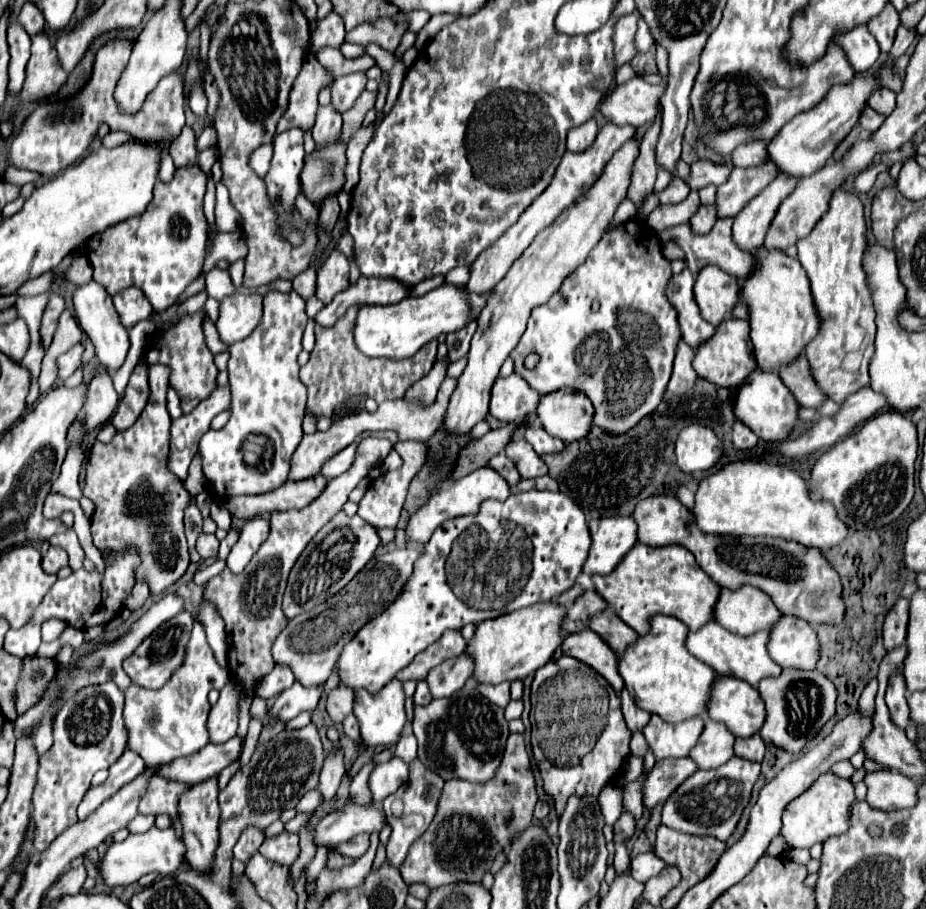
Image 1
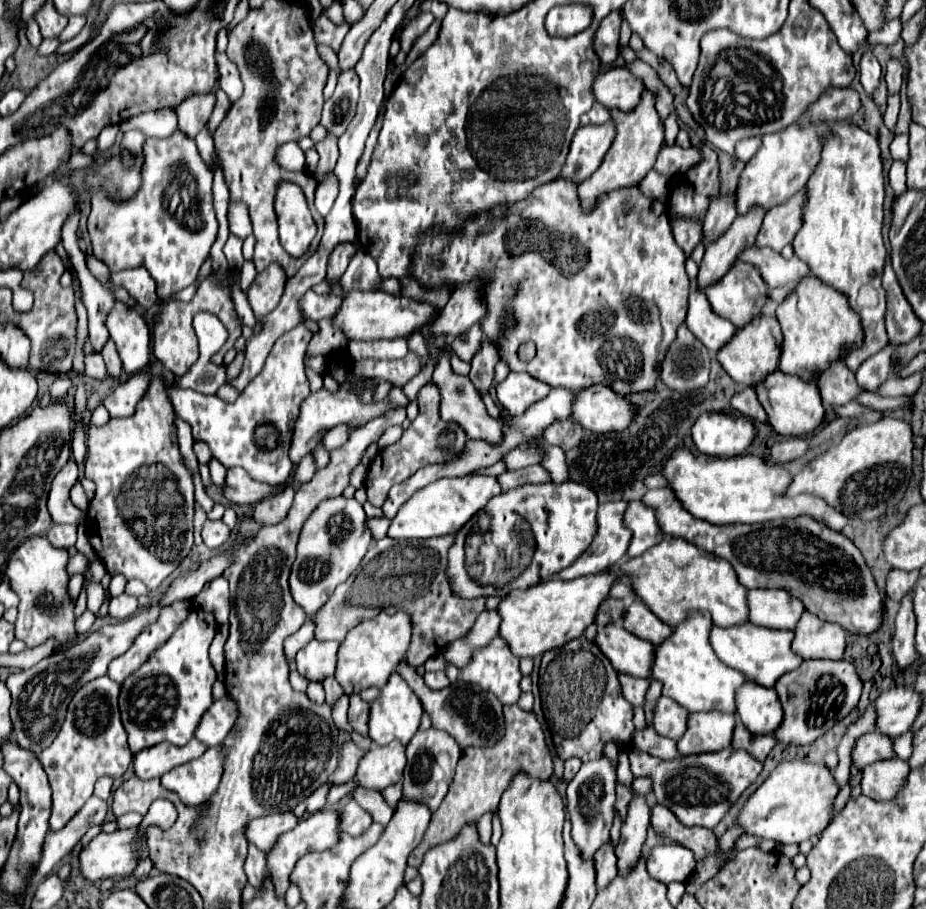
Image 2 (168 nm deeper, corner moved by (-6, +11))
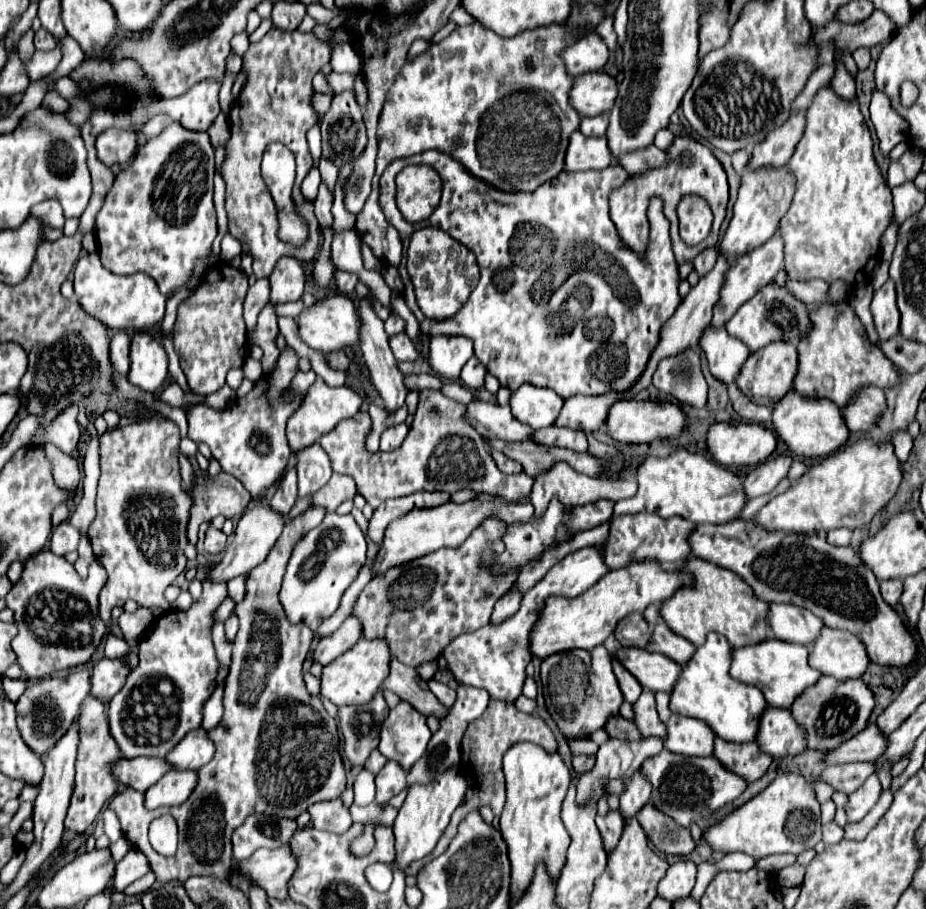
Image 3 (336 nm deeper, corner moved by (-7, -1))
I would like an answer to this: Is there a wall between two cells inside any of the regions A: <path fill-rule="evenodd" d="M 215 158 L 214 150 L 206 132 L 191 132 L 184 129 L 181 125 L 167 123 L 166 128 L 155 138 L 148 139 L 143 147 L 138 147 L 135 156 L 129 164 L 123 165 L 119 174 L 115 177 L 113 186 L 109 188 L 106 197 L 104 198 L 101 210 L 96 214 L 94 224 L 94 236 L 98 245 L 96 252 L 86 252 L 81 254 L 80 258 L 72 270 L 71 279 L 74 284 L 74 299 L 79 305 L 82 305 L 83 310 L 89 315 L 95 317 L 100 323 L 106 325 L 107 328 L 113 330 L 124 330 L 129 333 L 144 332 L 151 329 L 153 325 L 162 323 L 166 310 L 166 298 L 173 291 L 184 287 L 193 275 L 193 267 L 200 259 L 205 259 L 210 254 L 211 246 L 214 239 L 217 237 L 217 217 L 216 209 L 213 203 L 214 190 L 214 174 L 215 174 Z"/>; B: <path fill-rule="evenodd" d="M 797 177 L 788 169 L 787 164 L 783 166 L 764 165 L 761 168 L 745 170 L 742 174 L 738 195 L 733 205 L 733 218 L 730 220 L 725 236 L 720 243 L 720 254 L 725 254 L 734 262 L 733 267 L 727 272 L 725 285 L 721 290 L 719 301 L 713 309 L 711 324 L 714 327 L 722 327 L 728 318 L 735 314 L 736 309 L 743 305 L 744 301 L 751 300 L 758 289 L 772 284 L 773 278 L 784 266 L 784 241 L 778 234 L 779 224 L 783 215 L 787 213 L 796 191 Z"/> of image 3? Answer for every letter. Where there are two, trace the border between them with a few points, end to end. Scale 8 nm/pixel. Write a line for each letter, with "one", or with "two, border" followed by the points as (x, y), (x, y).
A: two, border (97, 251), (102, 265), (115, 274), (127, 275), (144, 272), (150, 276), (165, 298)
B: two, border (777, 234), (774, 234), (749, 252), (744, 252), (733, 261)

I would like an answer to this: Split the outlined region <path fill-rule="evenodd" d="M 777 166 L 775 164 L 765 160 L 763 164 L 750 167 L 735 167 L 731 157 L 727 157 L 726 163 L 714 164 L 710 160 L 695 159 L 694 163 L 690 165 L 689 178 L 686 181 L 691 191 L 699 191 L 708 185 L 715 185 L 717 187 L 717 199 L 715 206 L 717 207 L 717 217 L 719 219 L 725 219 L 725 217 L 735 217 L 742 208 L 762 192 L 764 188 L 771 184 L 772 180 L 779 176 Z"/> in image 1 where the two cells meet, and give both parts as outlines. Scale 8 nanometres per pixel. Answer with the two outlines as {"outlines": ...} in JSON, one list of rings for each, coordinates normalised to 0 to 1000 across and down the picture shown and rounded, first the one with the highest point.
{"outlines":[[[[785,173],[784,179],[771,180],[767,176],[751,175],[749,179],[745,182],[744,196],[741,199],[746,210],[755,210],[765,204],[782,202],[782,199],[786,199],[787,190],[790,190],[790,186],[794,185],[789,173]]],[[[826,176],[824,180],[810,184],[794,184],[786,199],[774,206],[774,239],[794,239],[801,229],[841,194],[839,183]]]]}

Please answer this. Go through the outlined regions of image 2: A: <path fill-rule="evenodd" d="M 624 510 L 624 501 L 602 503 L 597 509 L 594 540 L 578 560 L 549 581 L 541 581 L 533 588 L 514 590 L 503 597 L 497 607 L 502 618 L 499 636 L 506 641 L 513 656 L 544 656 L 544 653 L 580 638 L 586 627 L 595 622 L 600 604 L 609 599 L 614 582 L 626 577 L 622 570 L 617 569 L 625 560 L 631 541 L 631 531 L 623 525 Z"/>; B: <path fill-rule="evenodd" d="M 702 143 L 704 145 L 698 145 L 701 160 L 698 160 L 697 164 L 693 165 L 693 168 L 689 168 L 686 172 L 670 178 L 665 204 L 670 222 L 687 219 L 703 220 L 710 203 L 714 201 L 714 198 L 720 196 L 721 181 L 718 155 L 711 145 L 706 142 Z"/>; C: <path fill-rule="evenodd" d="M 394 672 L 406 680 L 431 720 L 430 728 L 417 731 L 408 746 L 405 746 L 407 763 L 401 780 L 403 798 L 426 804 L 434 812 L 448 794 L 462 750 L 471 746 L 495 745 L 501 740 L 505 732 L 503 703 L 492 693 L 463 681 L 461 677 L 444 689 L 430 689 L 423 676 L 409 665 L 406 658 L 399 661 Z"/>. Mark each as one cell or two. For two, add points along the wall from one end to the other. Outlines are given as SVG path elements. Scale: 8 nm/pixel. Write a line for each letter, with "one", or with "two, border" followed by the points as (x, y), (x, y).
A: two, border (616, 568), (609, 567), (599, 572), (570, 579), (562, 579), (557, 576)
B: one
C: two, border (431, 726), (446, 731), (462, 749)

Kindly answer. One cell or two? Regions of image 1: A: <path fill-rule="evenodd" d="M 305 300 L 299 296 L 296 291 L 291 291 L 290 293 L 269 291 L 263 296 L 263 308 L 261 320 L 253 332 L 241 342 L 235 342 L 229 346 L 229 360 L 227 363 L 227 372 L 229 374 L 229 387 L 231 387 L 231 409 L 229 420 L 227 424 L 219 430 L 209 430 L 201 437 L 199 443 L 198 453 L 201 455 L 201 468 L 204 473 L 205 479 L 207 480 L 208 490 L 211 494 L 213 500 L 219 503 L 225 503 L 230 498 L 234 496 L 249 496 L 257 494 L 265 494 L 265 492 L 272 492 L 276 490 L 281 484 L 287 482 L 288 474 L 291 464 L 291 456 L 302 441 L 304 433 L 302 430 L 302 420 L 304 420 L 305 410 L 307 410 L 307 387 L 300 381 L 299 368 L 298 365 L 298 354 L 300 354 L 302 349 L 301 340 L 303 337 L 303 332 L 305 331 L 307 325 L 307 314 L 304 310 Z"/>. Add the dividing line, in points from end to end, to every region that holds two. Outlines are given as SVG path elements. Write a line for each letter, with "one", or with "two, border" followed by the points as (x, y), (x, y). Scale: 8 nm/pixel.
A: one

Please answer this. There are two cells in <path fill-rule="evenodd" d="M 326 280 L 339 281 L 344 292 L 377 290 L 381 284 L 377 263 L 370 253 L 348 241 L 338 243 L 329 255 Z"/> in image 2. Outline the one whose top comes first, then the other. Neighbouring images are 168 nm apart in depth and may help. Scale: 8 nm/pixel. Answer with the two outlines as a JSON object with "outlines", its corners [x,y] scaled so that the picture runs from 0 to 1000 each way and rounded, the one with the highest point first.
{"outlines":[[[[373,265],[365,267],[354,284],[352,308],[356,311],[366,309],[386,275],[387,272],[384,272],[382,266]]],[[[386,275],[366,310],[371,321],[381,321],[381,318],[407,319],[407,315],[411,312],[411,305],[406,287],[395,275]]]]}

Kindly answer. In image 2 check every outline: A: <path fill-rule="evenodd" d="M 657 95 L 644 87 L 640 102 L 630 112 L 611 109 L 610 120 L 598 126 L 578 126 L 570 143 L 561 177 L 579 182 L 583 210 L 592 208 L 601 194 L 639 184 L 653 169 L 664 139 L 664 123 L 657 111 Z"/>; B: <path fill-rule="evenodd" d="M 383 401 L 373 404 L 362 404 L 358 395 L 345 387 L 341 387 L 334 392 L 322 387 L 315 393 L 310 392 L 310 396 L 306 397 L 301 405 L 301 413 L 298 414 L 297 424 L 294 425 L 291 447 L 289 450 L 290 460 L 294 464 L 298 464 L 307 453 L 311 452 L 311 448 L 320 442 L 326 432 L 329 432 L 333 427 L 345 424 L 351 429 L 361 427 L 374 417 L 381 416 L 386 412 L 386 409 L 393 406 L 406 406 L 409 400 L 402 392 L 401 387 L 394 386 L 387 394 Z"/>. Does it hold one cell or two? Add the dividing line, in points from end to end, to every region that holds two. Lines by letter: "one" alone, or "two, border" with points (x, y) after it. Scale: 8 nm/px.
A: two, border (611, 119), (616, 130), (612, 143), (605, 152), (600, 164), (580, 183)
B: one

